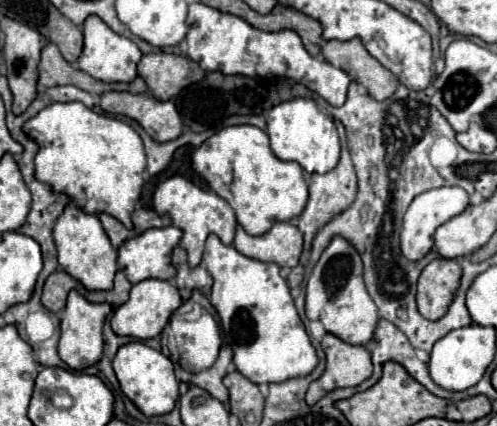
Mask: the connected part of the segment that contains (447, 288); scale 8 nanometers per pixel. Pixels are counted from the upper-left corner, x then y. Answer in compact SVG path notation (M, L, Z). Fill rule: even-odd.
M433 259L417 281L417 309L425 319L441 319L459 287L461 265L457 259Z

